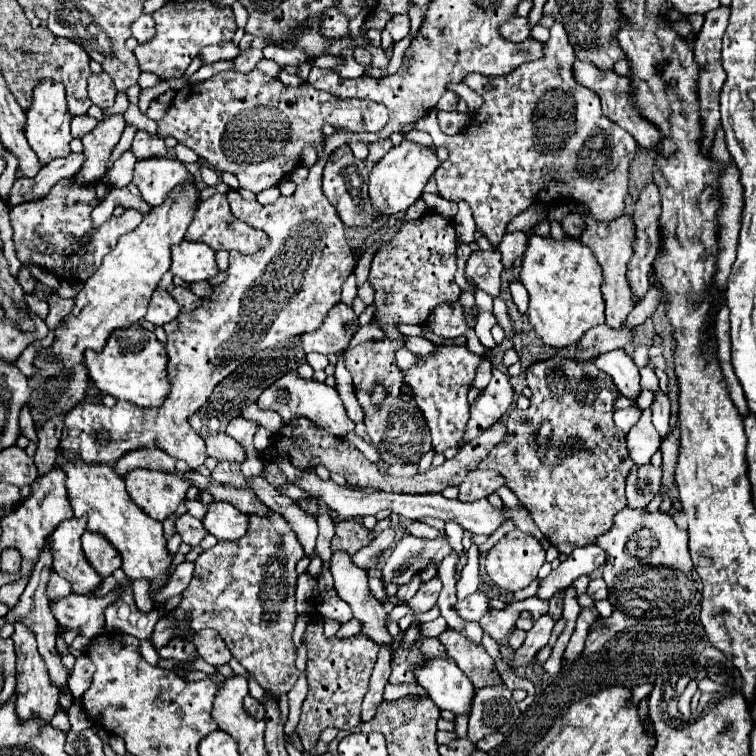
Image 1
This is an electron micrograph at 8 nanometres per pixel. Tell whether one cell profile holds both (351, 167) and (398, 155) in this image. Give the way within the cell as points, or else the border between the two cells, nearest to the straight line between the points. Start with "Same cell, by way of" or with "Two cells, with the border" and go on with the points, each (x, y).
Two cells, with the border (378, 215), (377, 210), (372, 207), (369, 200), (369, 174), (373, 166), (382, 157), (386, 156), (386, 153), (392, 149), (393, 145)

